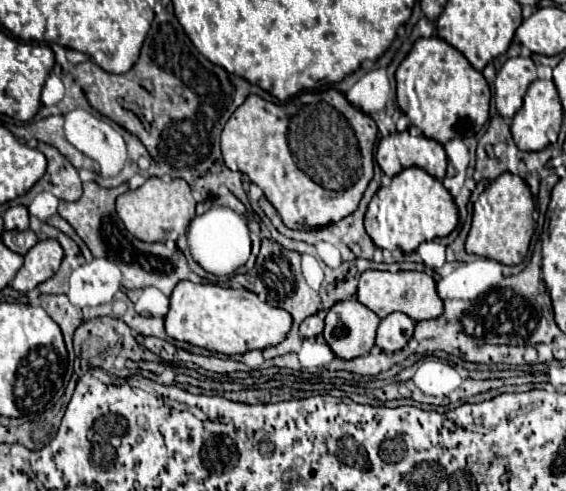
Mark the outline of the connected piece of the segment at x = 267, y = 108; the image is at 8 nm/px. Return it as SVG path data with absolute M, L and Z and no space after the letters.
M337 89L321 93L307 91L297 95L295 103L289 105L277 105L257 95L249 95L223 127L221 152L229 169L245 173L251 183L265 193L289 229L315 229L337 223L357 209L369 181L373 179L375 139L377 123L349 105L345 95Z

